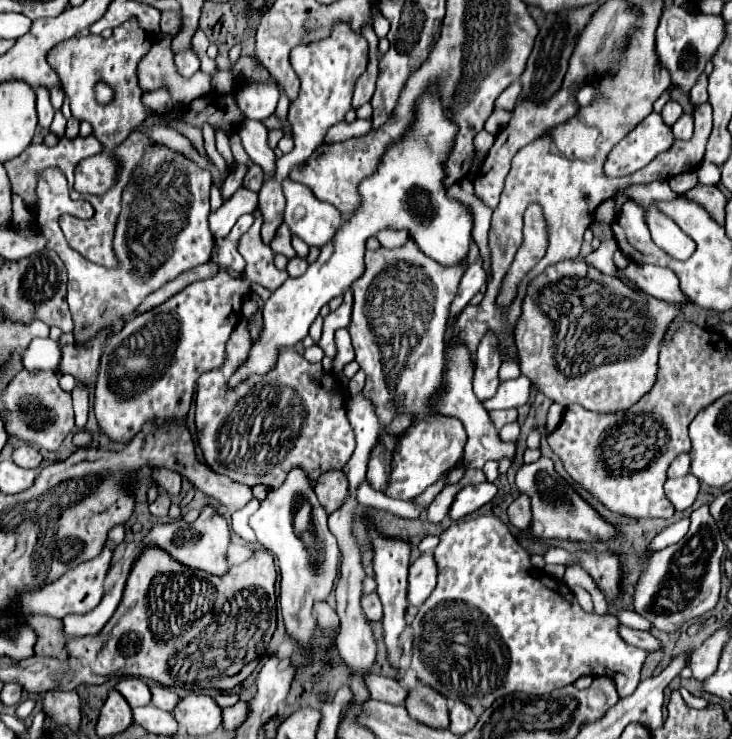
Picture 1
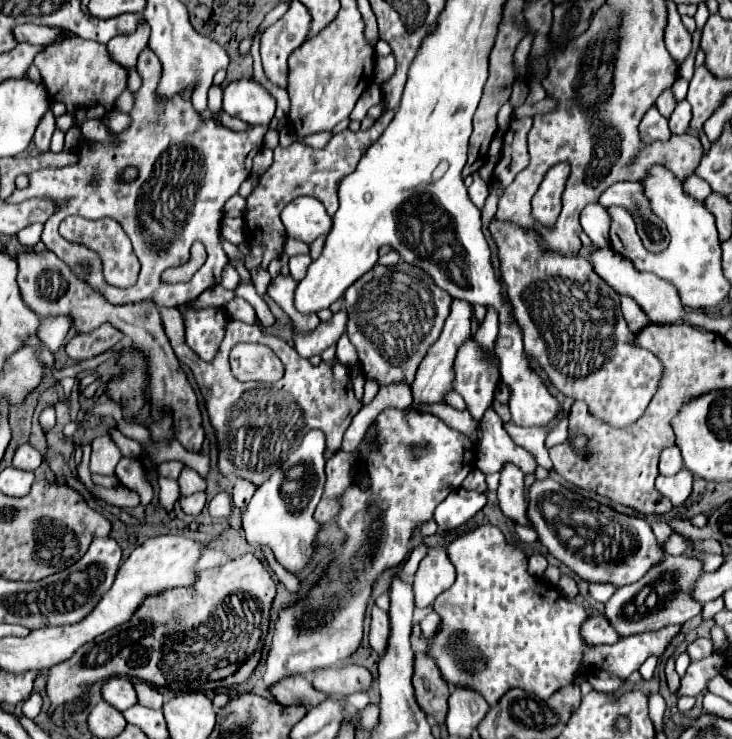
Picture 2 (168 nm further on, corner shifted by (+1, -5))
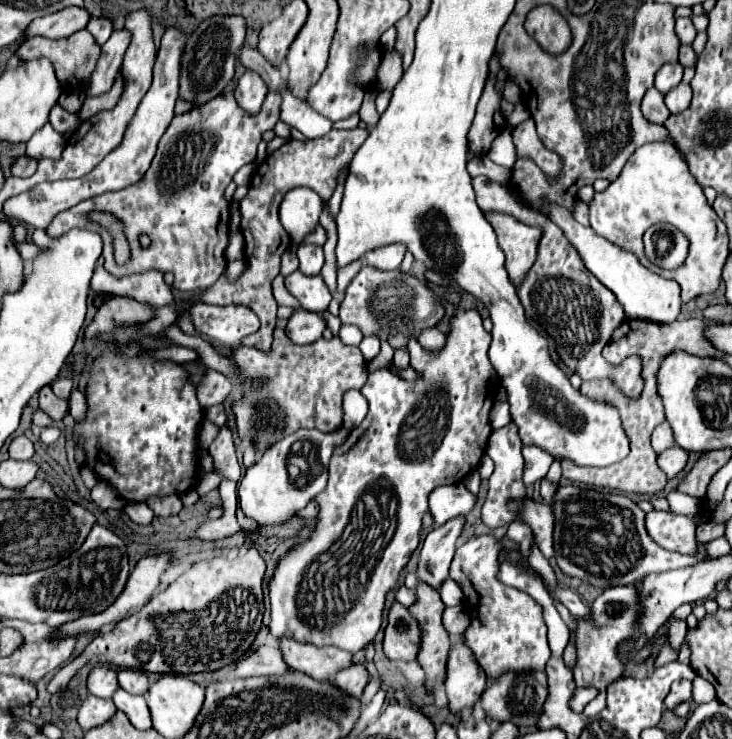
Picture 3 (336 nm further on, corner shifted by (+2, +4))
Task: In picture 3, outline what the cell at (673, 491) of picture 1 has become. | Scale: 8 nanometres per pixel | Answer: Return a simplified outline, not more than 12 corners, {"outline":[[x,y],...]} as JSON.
{"outline":[[679,445],[657,457],[659,467],[671,479],[685,467],[687,451]]}

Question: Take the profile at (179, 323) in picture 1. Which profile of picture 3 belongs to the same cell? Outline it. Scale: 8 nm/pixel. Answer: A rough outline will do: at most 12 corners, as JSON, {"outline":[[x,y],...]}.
{"outline":[[301,271],[285,277],[285,287],[307,311],[321,313],[331,293],[321,275]]}

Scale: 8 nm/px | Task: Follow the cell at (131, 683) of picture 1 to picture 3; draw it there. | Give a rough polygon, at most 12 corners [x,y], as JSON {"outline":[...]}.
{"outline":[[109,665],[91,669],[87,689],[91,695],[111,699],[119,687],[117,671]]}

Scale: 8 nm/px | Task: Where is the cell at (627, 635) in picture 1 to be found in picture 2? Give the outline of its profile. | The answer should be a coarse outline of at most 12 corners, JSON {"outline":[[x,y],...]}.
{"outline":[[604,614],[590,616],[582,636],[590,644],[622,638]]}

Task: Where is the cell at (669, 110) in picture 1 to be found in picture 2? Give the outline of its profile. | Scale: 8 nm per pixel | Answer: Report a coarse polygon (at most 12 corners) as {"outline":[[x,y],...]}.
{"outline":[[670,90],[656,100],[656,108],[664,118],[670,118],[676,100]]}

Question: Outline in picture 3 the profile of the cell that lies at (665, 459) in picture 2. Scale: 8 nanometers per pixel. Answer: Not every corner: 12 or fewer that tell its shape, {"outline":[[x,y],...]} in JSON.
{"outline":[[667,421],[653,431],[653,449],[661,453],[673,445],[673,431]]}

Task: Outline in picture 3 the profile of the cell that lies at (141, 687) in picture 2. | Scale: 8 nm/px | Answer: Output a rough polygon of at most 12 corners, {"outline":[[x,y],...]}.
{"outline":[[117,671],[121,689],[143,695],[149,679],[141,671]]}

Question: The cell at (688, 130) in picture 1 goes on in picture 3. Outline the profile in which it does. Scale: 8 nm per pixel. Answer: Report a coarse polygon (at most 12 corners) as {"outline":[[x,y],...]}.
{"outline":[[681,83],[665,93],[671,113],[685,111],[691,87]]}

